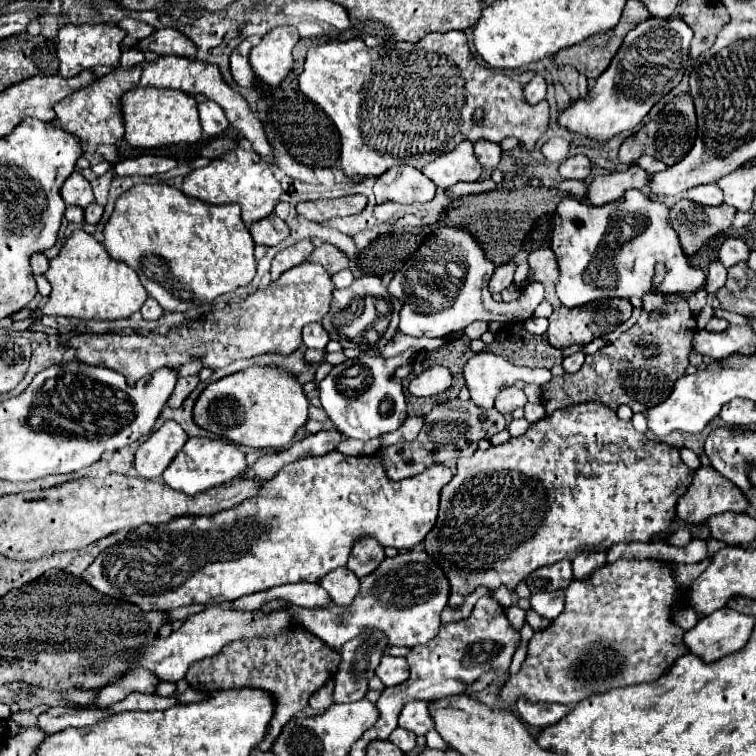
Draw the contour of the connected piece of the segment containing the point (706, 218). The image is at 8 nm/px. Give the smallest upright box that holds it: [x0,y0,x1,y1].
[670,200,736,256]

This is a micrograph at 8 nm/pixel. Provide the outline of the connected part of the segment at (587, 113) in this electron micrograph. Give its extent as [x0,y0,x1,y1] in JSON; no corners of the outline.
[558,18,692,144]

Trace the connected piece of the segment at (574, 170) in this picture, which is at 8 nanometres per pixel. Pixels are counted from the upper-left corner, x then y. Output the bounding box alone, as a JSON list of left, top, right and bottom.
[558,156,590,180]

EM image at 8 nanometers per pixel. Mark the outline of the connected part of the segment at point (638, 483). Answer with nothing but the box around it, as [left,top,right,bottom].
[424,402,692,608]

